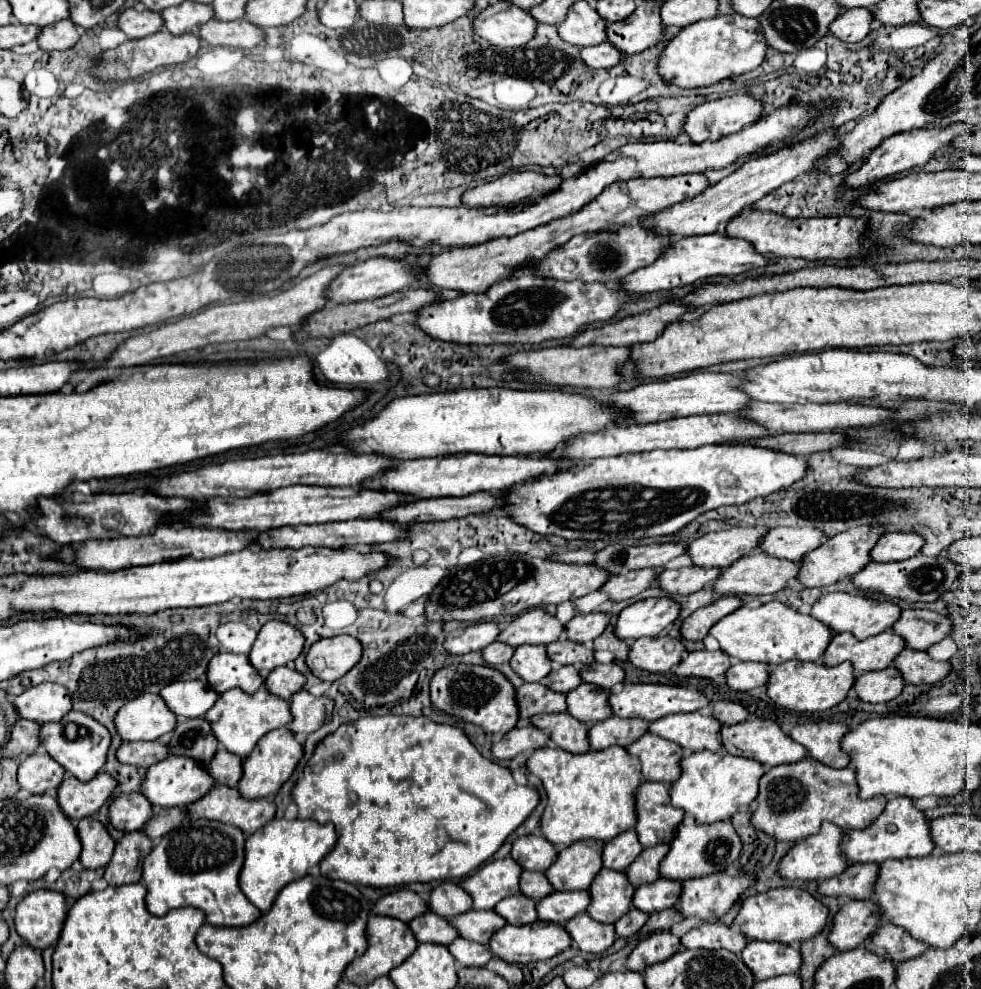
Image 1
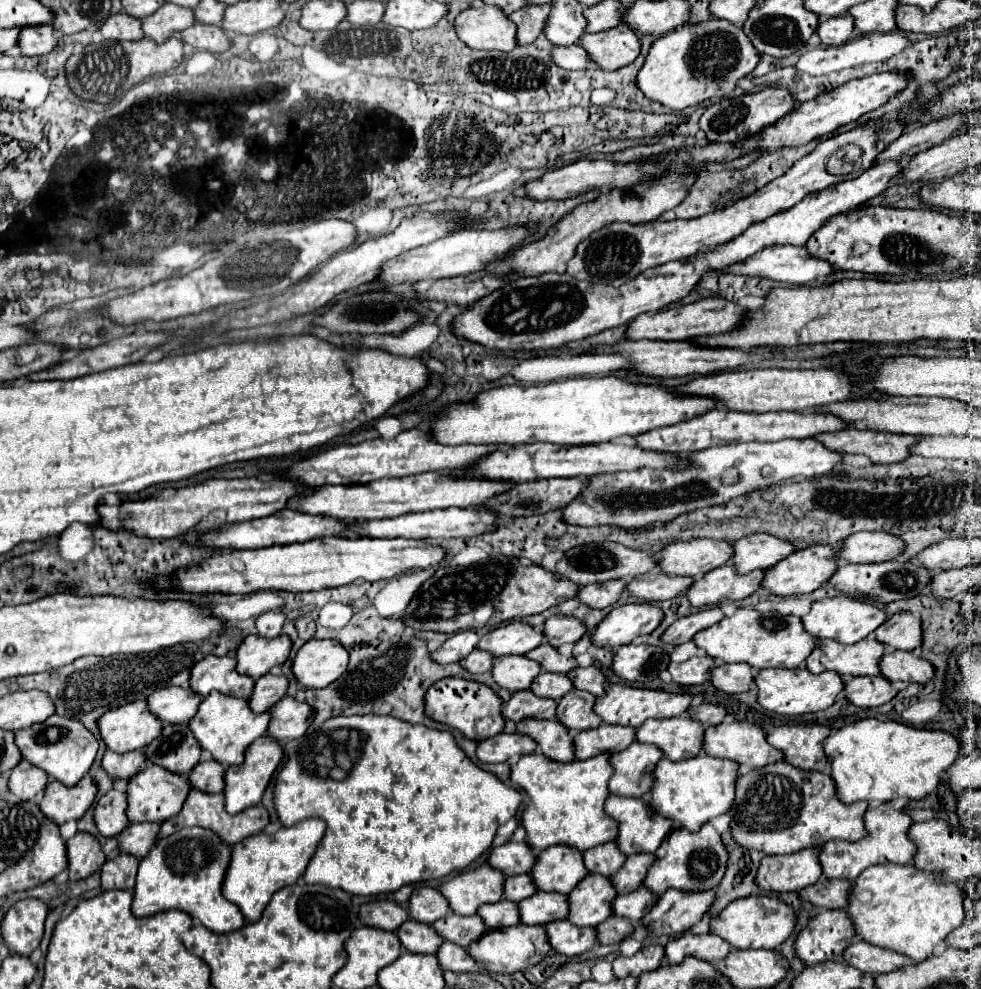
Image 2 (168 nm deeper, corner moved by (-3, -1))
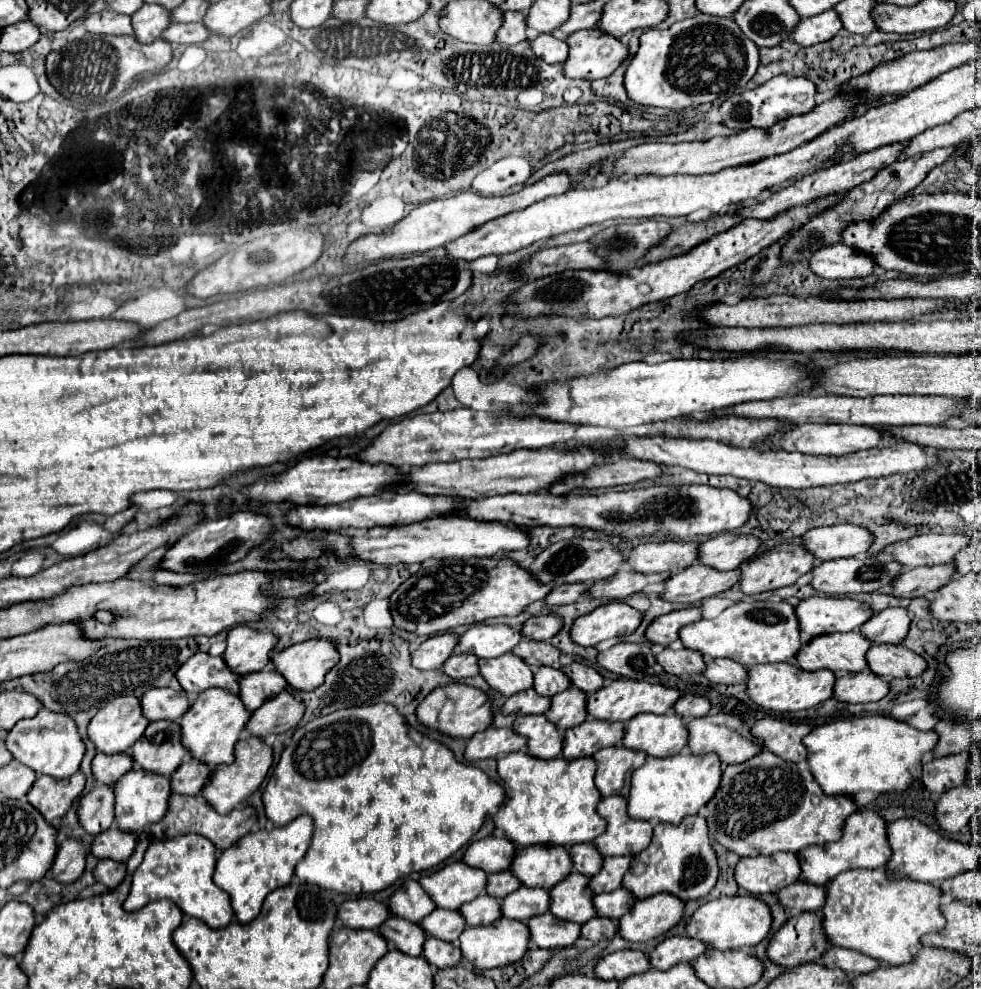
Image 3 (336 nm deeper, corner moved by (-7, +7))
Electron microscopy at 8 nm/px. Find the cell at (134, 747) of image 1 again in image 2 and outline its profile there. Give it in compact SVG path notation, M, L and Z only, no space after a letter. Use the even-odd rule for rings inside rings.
M133 750L133 752L127 752L127 754L105 752L103 768L115 778L131 778L137 772L147 768L147 760L145 760L145 754L139 752L139 750Z

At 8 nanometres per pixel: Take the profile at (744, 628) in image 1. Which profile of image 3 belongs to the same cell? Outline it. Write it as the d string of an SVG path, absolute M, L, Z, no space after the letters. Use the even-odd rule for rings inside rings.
M737 602L713 620L687 624L679 632L685 648L701 652L705 658L731 658L743 666L761 662L789 662L801 648L795 608L789 602Z

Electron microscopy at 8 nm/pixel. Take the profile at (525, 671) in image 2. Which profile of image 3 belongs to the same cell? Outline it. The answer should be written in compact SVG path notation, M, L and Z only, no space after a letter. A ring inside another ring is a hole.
M515 654L479 660L479 674L493 690L501 692L507 698L533 686L531 668L525 662L521 662L521 658L517 658Z

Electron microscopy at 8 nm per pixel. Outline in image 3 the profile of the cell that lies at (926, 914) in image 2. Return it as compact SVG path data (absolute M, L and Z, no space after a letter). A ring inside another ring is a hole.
M849 870L849 872L841 872L841 876L835 876L827 886L825 886L825 904L821 908L821 916L823 916L823 932L827 936L827 940L833 946L839 948L849 948L849 950L857 950L865 956L871 956L875 960L879 960L881 964L889 964L889 966L897 966L897 964L907 964L909 960L913 960L913 954L909 952L911 946L919 944L919 938L923 934L929 932L937 932L941 930L941 926L945 926L945 918L939 910L939 900L941 900L941 892L937 890L937 886L931 884L921 884L915 880L897 880L891 882L885 876L885 870Z

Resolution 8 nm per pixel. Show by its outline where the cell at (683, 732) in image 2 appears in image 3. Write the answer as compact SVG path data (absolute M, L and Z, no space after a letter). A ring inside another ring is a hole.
M637 714L625 724L623 746L631 750L643 750L647 756L667 758L681 752L687 746L687 728L681 716L667 714Z

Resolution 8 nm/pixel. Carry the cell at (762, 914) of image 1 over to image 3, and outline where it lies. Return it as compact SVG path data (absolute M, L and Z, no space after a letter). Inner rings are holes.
M733 896L733 898L709 900L703 906L699 906L685 924L689 938L697 938L715 950L753 948L769 934L769 928L771 928L771 912L755 896Z

